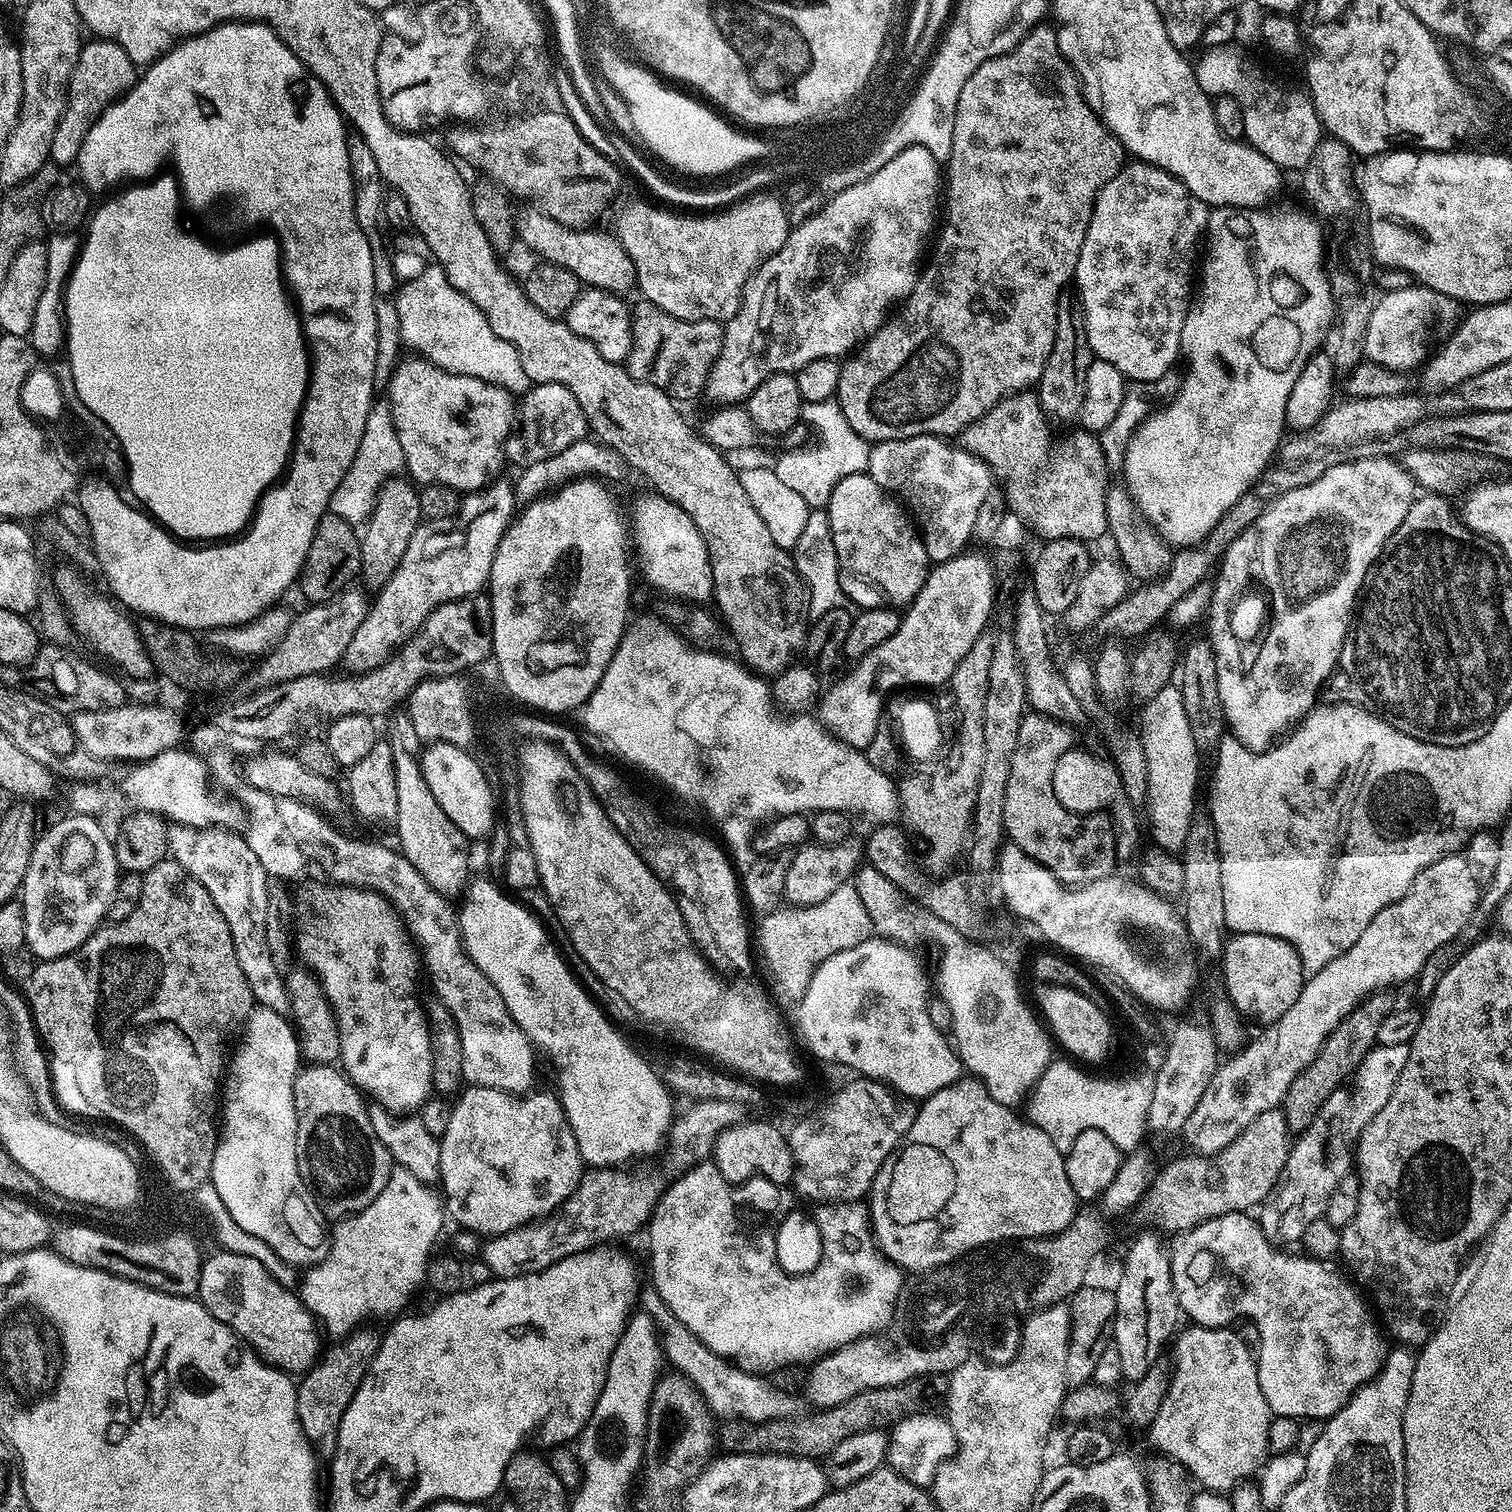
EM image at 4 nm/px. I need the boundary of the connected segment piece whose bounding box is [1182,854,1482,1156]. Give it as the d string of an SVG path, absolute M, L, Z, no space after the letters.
M1463 855L1444 856L1438 862L1423 868L1401 900L1374 914L1370 926L1362 930L1358 942L1354 942L1350 950L1338 954L1338 958L1305 979L1298 1000L1280 1018L1269 1023L1257 1040L1249 1039L1233 1055L1237 1055L1233 1060L1228 1060L1225 1064L1223 1061L1217 1067L1210 1086L1206 1086L1206 1094L1202 1094L1202 1102L1194 1106L1194 1114L1190 1114L1184 1127L1182 1136L1183 1139L1188 1139L1188 1144L1192 1147L1189 1149L1201 1156L1215 1156L1218 1150L1230 1146L1230 1142L1234 1142L1234 1138L1238 1138L1238 1134L1242 1134L1242 1130L1246 1130L1246 1126L1254 1122L1254 1118L1266 1114L1271 1108L1280 1108L1286 1090L1290 1090L1290 1082L1294 1082L1294 1078L1298 1078L1298 1074L1302 1074L1302 1070L1306 1070L1306 1066L1314 1062L1318 1050L1322 1050L1324 1039L1368 997L1381 990L1395 989L1395 984L1415 981L1425 964L1433 959L1432 955L1461 935L1463 927L1470 922L1470 916L1476 910L1481 893L1481 885L1474 882Z

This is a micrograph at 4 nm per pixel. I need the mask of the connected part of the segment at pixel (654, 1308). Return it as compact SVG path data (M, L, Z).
M645 1287L639 1293L638 1300L643 1311L648 1313L662 1333L665 1361L669 1365L673 1364L676 1367L673 1369L700 1391L700 1397L717 1417L750 1420L761 1424L766 1420L786 1420L801 1411L801 1401L796 1401L786 1389L771 1384L768 1381L771 1379L755 1372L747 1372L726 1357L714 1354L714 1350L707 1348L695 1334L686 1330L686 1326L682 1326L682 1322L678 1322L678 1318L674 1318L674 1314L668 1309L666 1302L662 1302L655 1288Z

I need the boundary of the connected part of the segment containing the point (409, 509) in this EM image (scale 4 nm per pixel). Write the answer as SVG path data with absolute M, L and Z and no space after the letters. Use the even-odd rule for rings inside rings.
M392 477L380 488L375 508L366 521L363 529L365 532L362 532L360 536L360 571L358 574L361 582L363 580L365 584L363 587L369 593L379 592L393 576L421 520L420 495L413 483L401 477Z

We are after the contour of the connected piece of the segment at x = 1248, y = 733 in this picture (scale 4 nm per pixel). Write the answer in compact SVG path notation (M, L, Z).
M1388 456L1366 457L1334 466L1316 482L1283 493L1256 520L1254 536L1258 540L1258 550L1254 572L1264 583L1267 620L1272 624L1272 632L1264 636L1256 664L1244 672L1248 680L1236 684L1240 692L1224 692L1222 710L1226 728L1242 746L1251 752L1268 751L1317 707L1316 695L1335 670L1344 639L1347 636L1349 639L1350 621L1368 571L1382 554L1382 546L1386 546L1390 534L1402 526L1417 495L1418 485L1403 463L1396 461L1395 464Z

